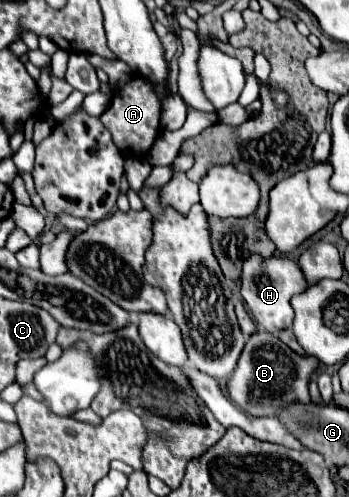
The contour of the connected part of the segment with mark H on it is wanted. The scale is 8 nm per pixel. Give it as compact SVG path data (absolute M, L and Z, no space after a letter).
M258 255L246 259L244 269L242 269L242 299L246 303L246 307L250 309L252 317L256 319L256 323L270 331L270 333L278 333L280 329L292 327L294 321L294 309L290 305L292 295L302 293L308 287L298 263L294 263L292 259L286 257L268 257L262 259Z

